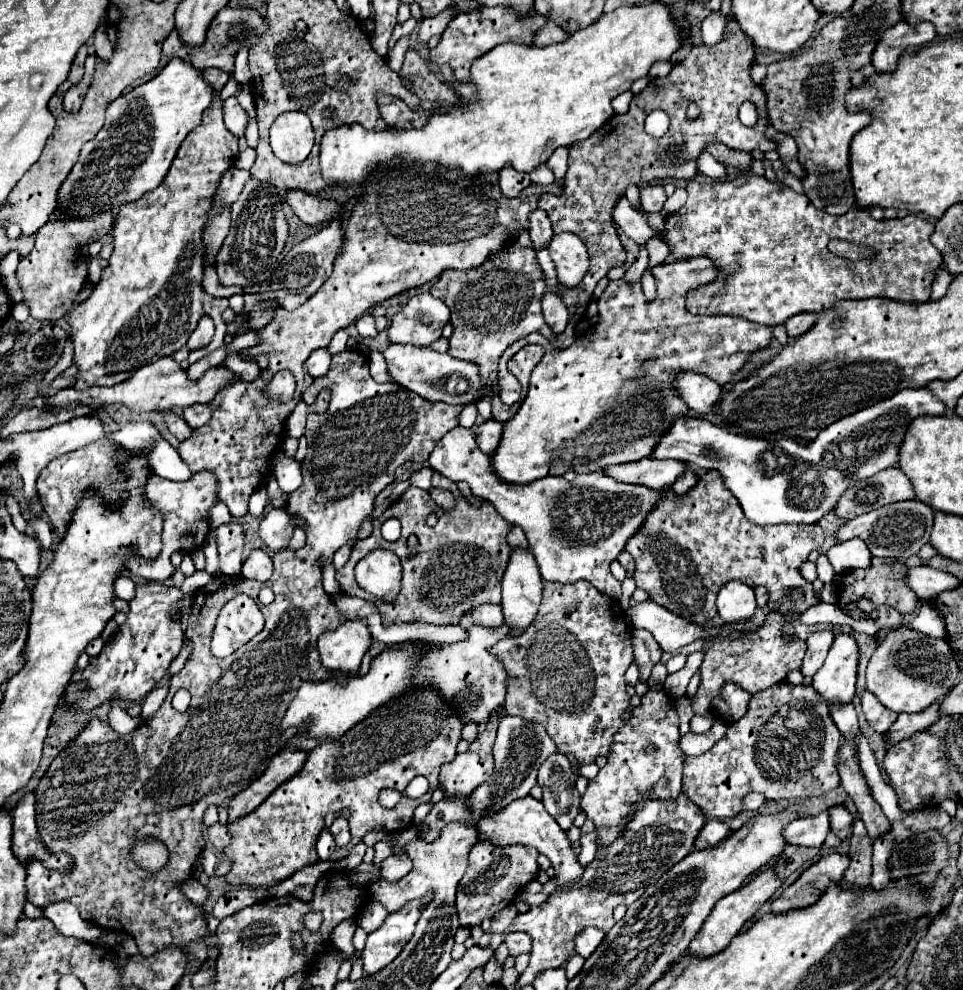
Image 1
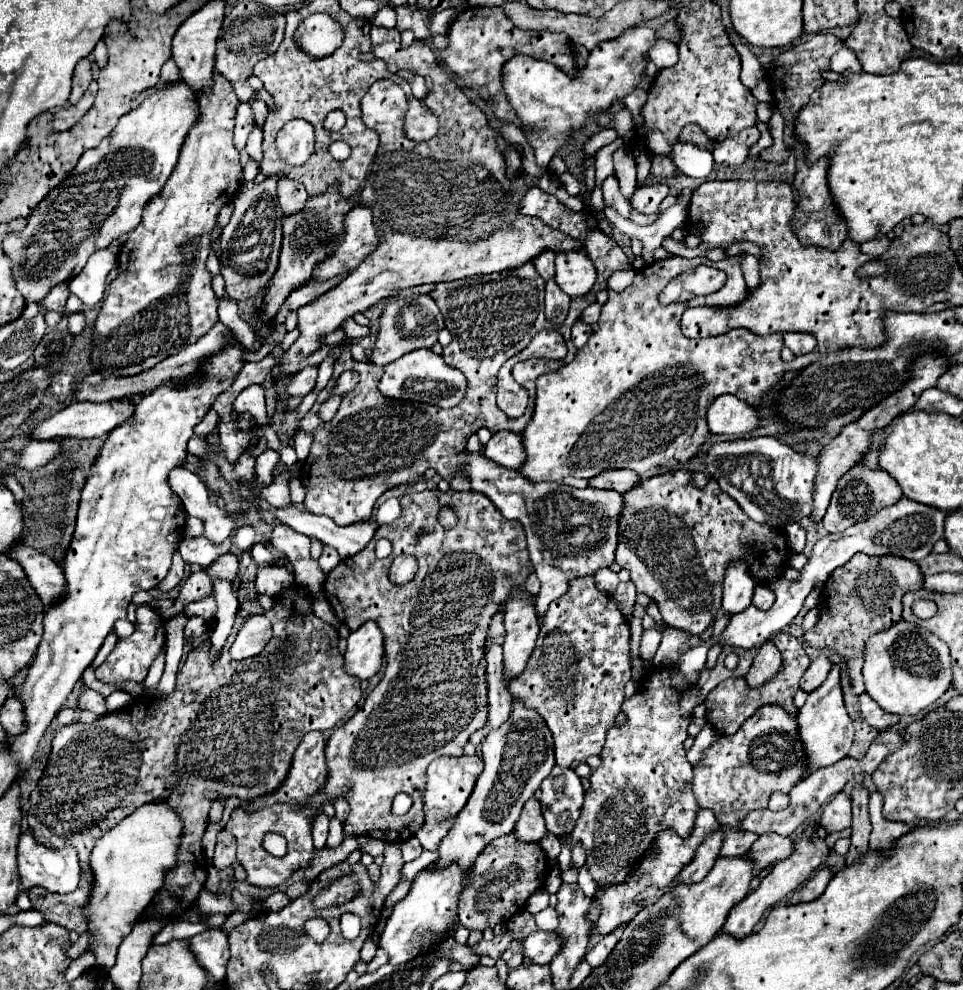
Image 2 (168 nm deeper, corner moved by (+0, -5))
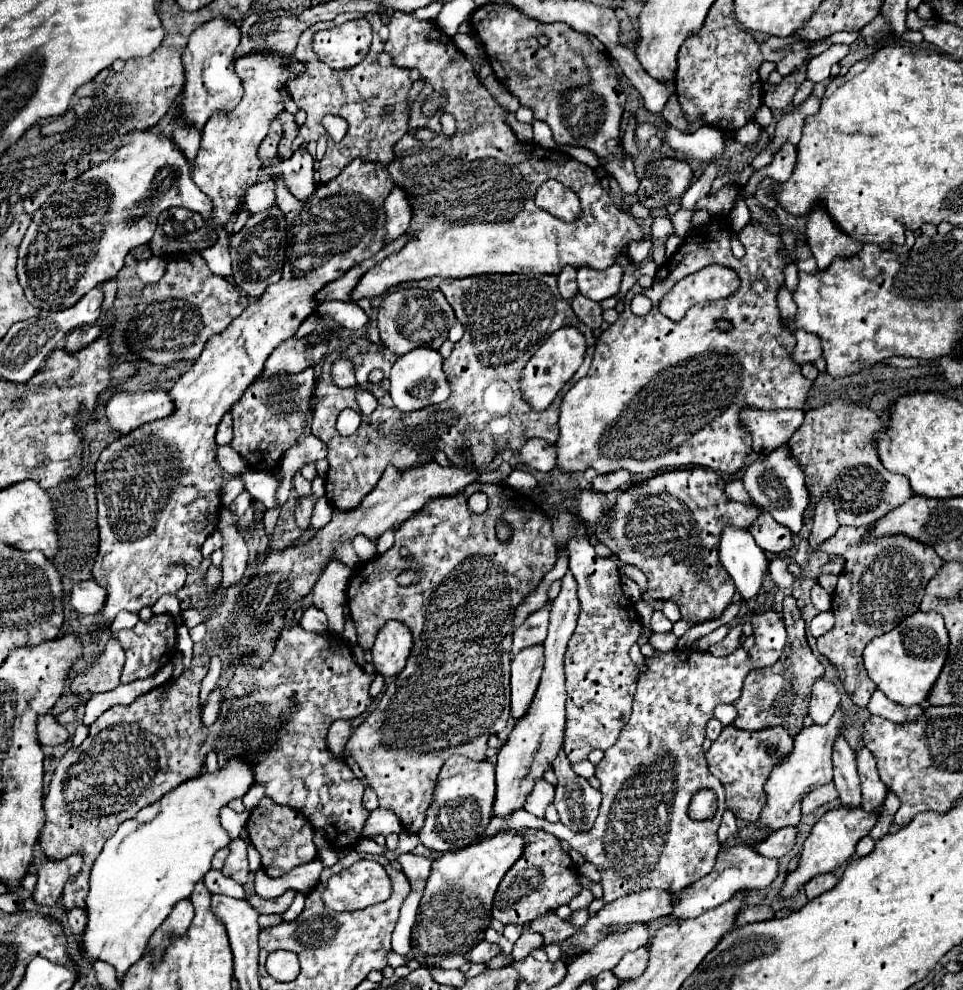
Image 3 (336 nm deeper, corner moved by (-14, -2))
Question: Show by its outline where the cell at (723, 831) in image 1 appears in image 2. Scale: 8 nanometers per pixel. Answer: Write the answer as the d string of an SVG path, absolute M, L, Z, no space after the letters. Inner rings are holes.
M725 830L725 840L721 842L721 856L745 856L757 834L743 830Z

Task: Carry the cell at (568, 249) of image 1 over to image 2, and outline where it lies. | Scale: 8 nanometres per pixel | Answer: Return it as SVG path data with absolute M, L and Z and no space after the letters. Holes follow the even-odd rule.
M573 250L555 256L555 282L571 298L585 296L593 288L595 278L595 266L585 252Z

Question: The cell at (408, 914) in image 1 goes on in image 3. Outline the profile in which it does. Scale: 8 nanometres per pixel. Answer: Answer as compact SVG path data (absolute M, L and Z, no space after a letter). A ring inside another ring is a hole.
M499 831L433 861L427 889L417 911L417 923L413 927L413 933L419 933L419 937L413 939L413 953L423 967L435 967L455 953L465 955L483 941L491 923L491 907L499 881L505 877L507 869L519 861L523 849L523 837L515 831Z

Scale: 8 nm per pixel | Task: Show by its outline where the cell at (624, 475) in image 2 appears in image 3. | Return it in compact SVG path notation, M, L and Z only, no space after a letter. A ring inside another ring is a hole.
M615 471L615 473L597 475L591 481L591 485L593 485L593 489L599 489L601 493L617 491L617 489L623 489L625 485L631 485L631 473L629 471Z

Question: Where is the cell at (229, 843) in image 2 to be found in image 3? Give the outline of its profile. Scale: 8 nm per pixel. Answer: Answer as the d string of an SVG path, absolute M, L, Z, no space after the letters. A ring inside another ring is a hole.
M233 839L231 845L231 855L227 857L225 865L223 865L223 875L235 879L239 885L247 883L247 875L249 875L249 867L247 867L247 845L241 839Z

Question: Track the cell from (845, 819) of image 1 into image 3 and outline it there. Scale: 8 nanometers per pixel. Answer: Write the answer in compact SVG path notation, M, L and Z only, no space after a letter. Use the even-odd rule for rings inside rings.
M843 735L835 739L833 783L839 791L841 805L847 805L847 807L861 805L861 785L859 785L859 775L855 765L855 751L849 747Z

